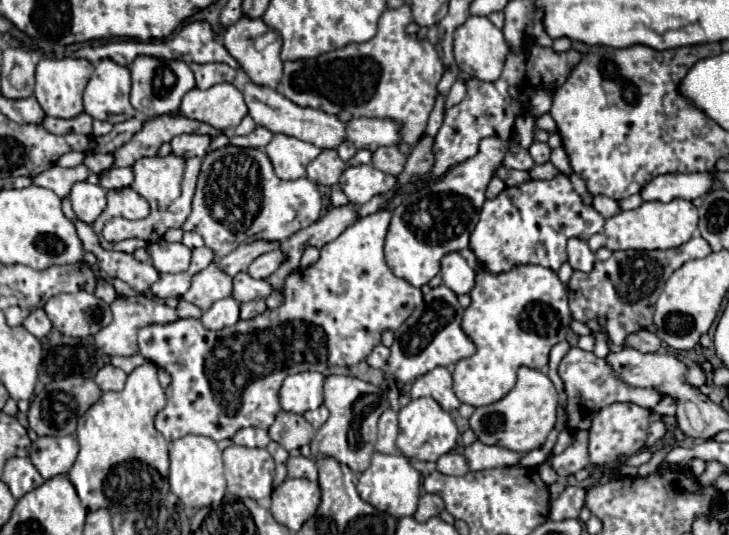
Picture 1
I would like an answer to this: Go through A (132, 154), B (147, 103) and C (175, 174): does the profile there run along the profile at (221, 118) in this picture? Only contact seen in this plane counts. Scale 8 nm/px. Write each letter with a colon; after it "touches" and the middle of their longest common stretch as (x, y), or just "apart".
A: touches (199, 121)
B: touches (183, 96)
C: apart

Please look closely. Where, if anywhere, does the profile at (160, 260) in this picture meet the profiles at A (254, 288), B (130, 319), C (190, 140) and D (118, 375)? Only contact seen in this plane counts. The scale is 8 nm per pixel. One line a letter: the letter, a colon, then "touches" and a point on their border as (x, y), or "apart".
A: apart
B: apart
C: apart
D: apart

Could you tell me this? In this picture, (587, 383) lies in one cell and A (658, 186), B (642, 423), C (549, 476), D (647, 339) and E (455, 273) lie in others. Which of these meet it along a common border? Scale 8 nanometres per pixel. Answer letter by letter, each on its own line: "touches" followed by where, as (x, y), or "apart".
A: apart
B: touches (614, 403)
C: apart
D: apart
E: apart

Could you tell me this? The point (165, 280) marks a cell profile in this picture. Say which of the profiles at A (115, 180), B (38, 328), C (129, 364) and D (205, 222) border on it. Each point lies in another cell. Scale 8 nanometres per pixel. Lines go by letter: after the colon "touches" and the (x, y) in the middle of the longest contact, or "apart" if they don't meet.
A: apart
B: apart
C: apart
D: apart

